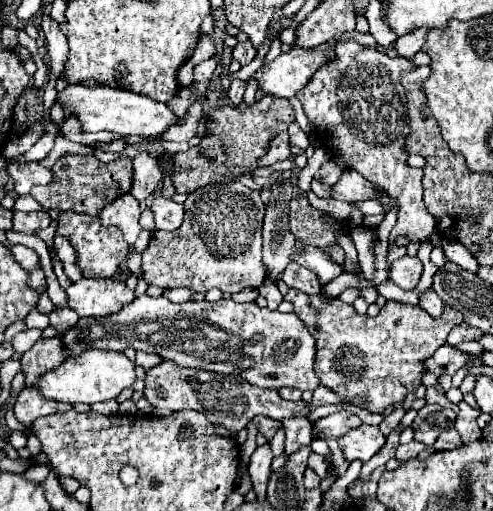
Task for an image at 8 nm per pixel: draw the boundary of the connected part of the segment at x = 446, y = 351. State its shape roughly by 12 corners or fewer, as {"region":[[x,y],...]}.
{"region":[[445,343],[429,359],[427,371],[453,375],[469,361],[467,353]]}

